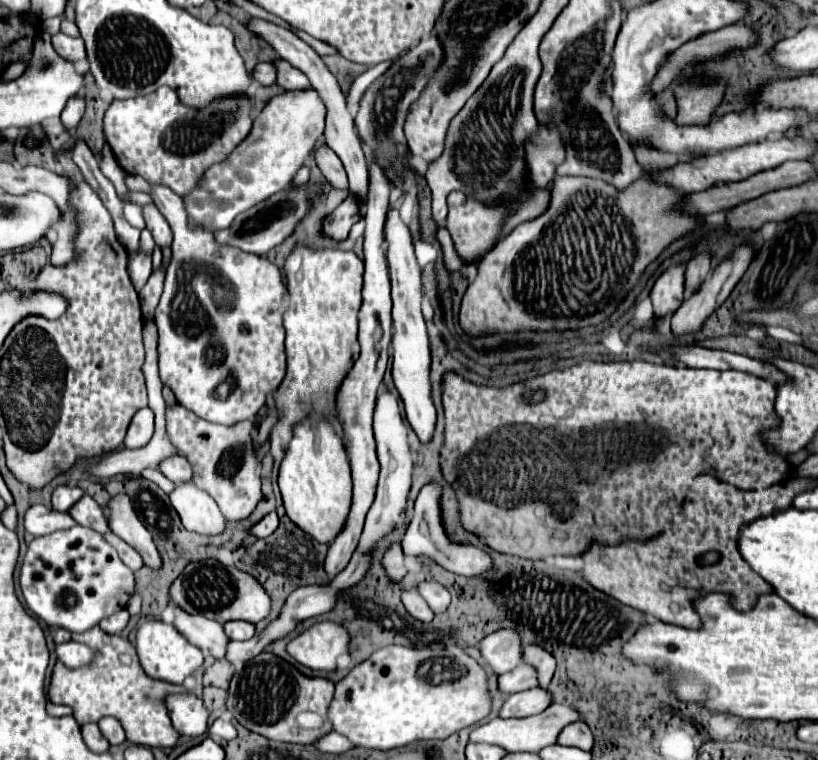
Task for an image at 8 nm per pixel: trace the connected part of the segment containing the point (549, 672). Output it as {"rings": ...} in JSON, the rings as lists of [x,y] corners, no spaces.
{"rings":[[[529,645],[529,647],[523,649],[523,659],[537,669],[539,685],[543,689],[547,689],[549,683],[551,683],[551,677],[555,673],[555,659],[553,659],[553,655],[549,655],[549,651],[545,651],[543,647]]]}

